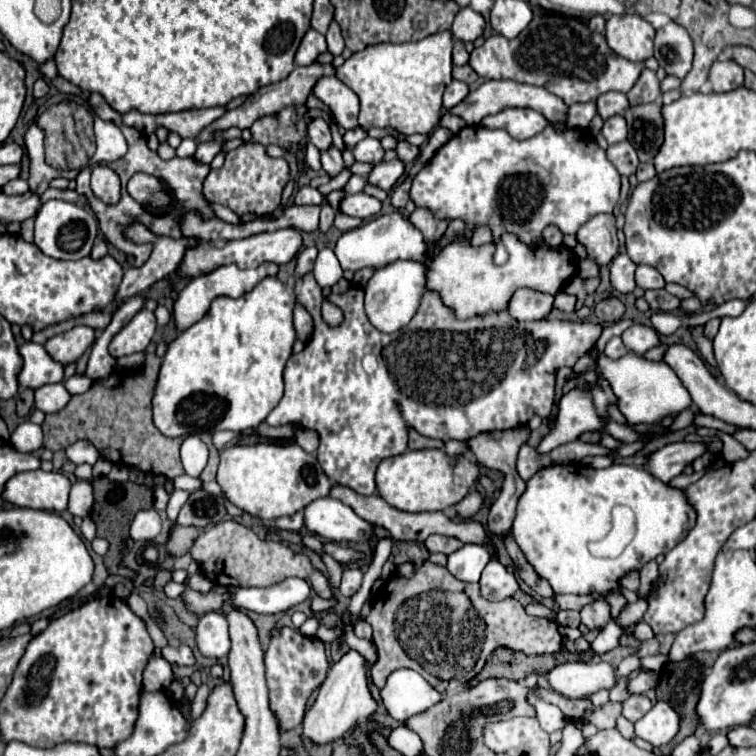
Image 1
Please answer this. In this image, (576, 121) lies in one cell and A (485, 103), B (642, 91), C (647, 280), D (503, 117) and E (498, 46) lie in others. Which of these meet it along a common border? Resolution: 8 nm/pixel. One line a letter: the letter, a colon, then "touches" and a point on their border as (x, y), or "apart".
A: touches (565, 114)
B: apart
C: apart
D: apart
E: touches (581, 102)

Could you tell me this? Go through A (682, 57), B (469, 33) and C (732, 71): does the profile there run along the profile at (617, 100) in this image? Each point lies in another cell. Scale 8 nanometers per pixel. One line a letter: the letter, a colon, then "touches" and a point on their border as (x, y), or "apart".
A: apart
B: apart
C: apart

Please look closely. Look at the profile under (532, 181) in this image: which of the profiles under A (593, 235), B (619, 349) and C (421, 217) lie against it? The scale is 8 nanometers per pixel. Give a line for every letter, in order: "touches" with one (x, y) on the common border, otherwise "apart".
A: touches (592, 217)
B: apart
C: touches (433, 212)

